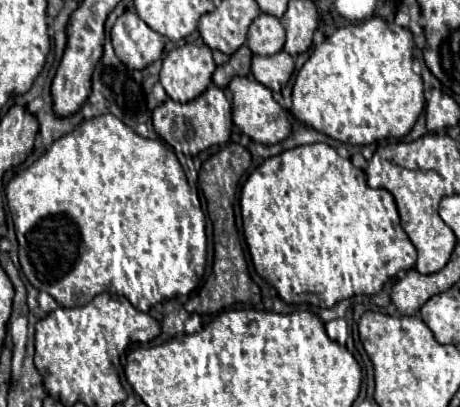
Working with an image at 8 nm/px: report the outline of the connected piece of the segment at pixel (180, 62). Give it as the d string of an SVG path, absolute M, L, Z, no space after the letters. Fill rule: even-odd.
M188 43L166 55L160 69L160 83L170 99L188 103L212 85L214 69L212 51L206 45Z

